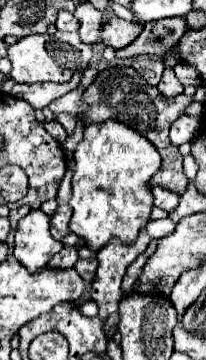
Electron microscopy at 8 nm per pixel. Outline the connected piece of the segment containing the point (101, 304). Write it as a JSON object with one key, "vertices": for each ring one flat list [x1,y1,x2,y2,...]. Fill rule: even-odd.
{"vertices":[[146,227,138,233,134,243,124,243,120,239,110,239,98,251,98,271,92,283,92,301,98,305,98,317,108,319,112,313,118,313,120,303,120,283,124,279,126,267,142,255,150,245,150,235]]}

